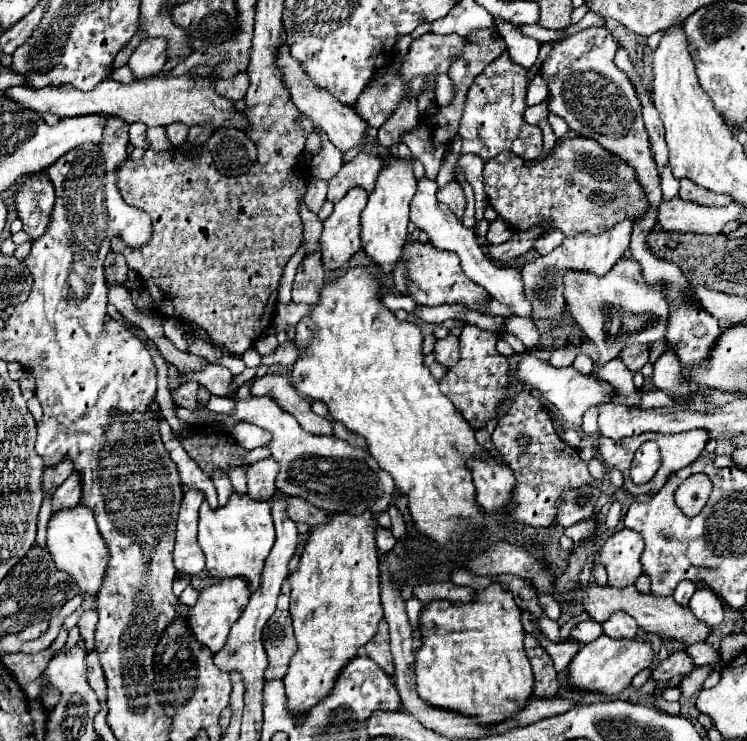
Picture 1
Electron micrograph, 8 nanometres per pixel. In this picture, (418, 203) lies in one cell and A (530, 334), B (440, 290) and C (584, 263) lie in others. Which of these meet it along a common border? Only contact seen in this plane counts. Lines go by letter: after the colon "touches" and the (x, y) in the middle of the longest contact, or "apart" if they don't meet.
A: touches (523, 317)
B: touches (461, 267)
C: touches (526, 294)

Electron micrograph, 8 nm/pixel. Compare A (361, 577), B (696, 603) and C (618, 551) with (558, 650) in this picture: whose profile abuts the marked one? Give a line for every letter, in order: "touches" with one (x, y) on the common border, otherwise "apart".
A: apart
B: apart
C: apart

